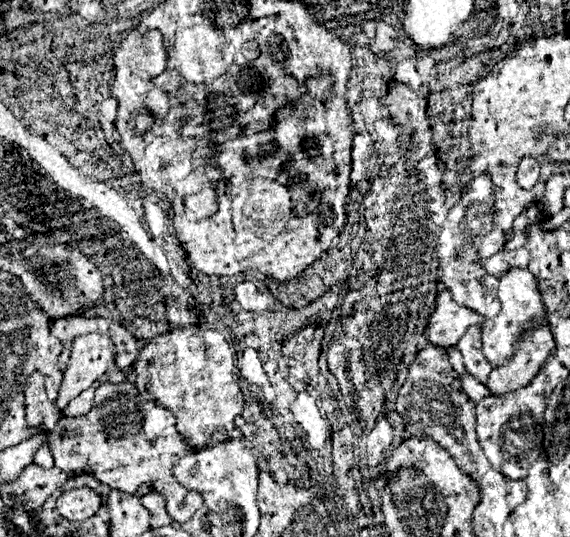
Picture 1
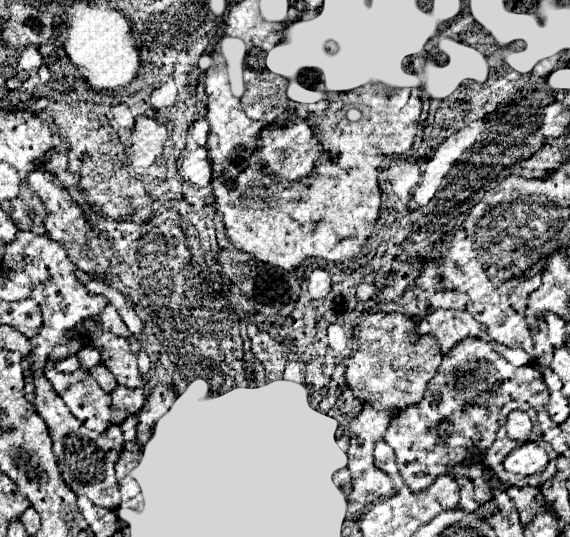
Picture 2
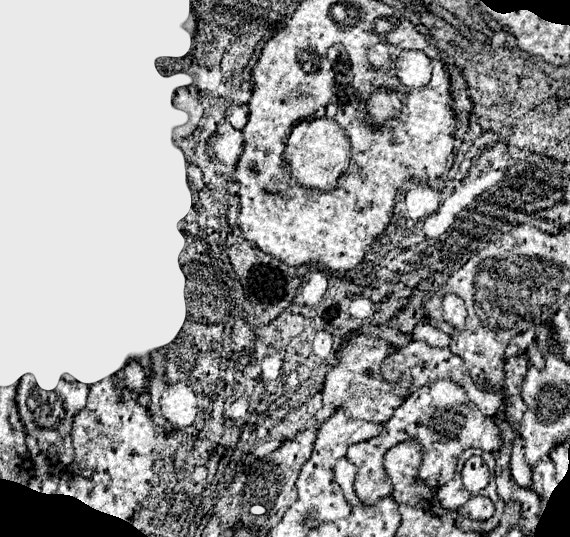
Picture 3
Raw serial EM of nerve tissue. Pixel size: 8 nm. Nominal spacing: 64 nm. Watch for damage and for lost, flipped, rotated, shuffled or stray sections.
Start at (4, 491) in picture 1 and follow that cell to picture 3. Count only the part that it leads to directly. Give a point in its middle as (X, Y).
(544, 484)

